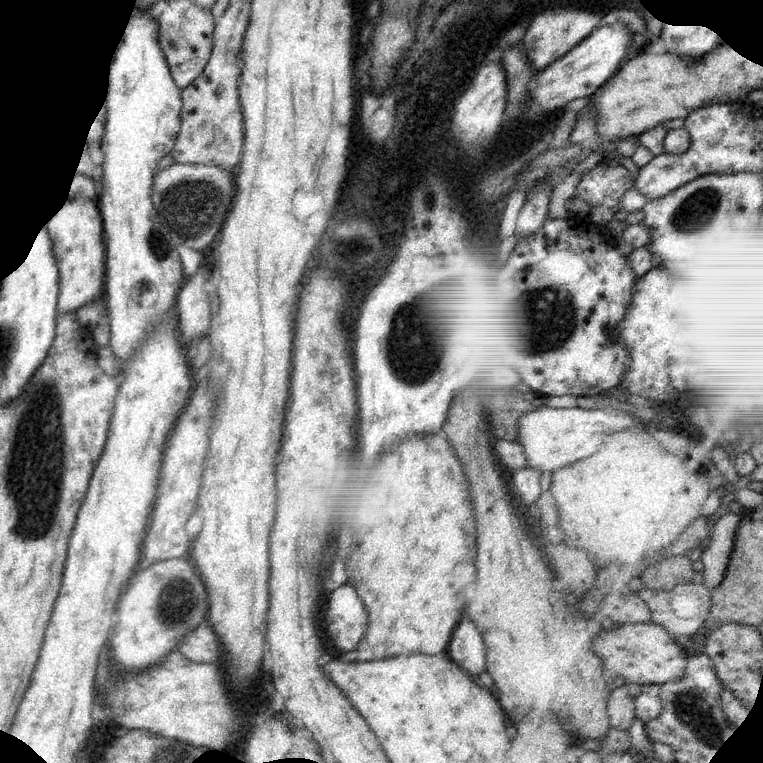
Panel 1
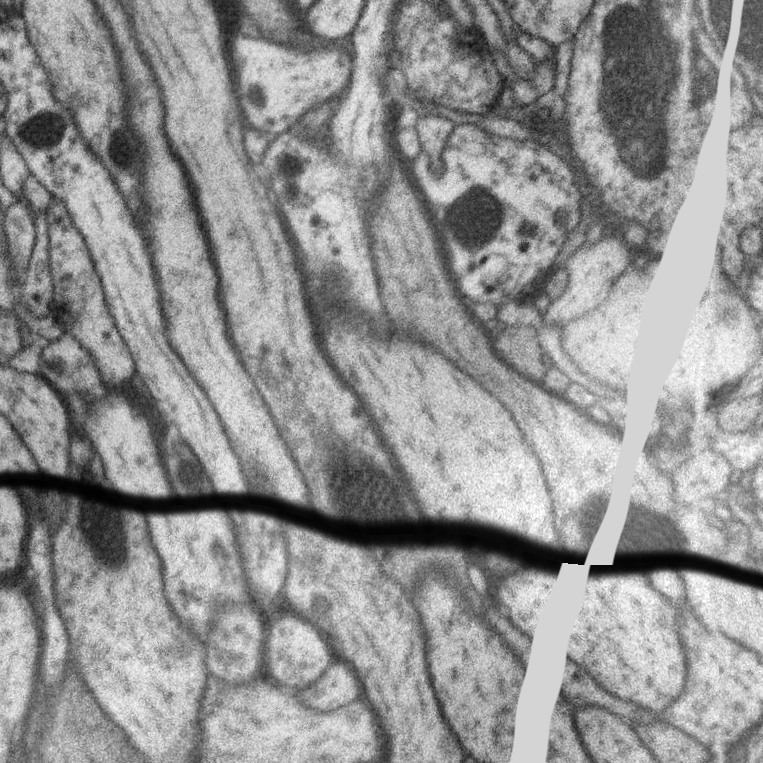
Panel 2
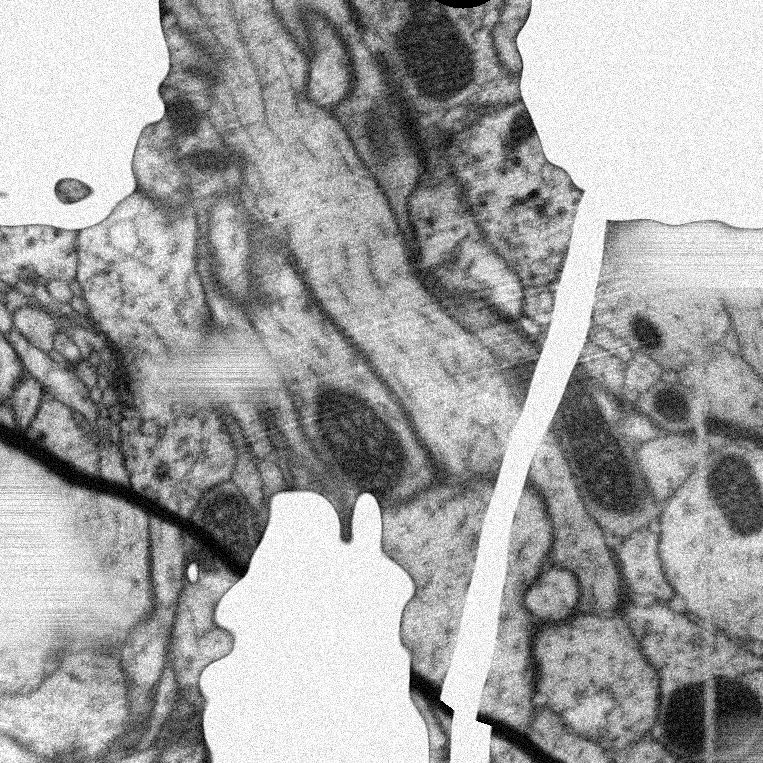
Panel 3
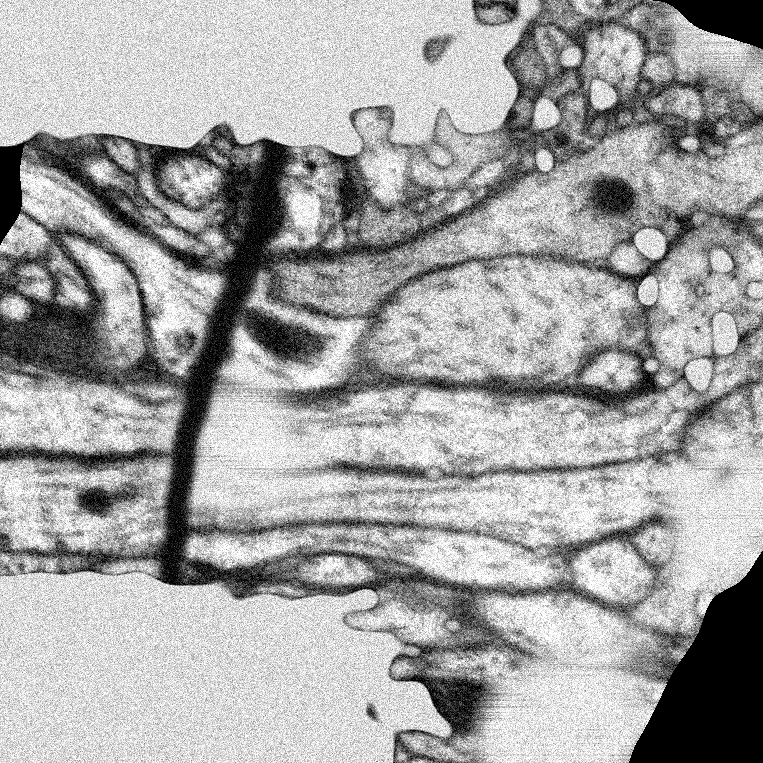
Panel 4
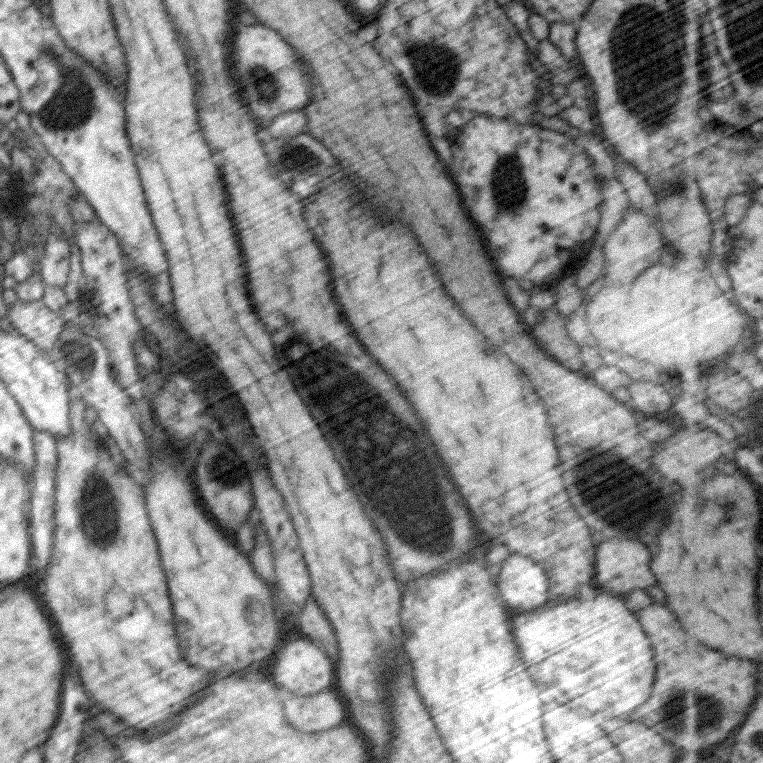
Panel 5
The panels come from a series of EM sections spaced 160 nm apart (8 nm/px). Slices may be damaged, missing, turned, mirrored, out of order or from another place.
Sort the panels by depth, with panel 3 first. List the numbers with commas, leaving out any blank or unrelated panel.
3, 5, 2, 4, 1

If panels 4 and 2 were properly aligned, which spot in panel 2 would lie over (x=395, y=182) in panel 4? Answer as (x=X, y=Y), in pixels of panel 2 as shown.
(x=548, y=336)

